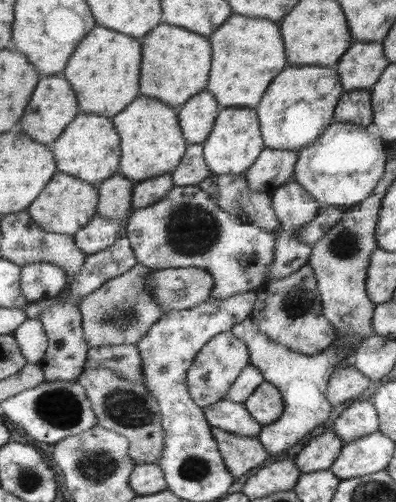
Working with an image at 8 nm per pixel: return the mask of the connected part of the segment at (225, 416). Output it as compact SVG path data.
M227 398L205 409L212 427L219 427L239 436L259 437L263 425L249 413L244 403L235 403Z

